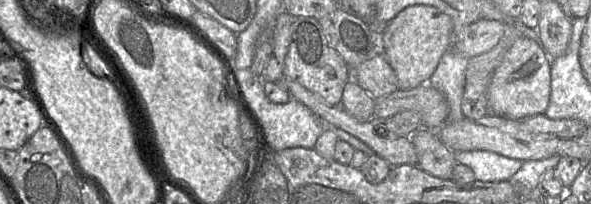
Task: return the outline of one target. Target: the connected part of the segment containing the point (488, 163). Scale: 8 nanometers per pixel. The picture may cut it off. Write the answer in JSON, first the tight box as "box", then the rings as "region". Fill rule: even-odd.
{"box":[454,150,523,182],"region":[[[485,150],[458,151],[454,157],[457,163],[473,170],[476,180],[483,182],[509,180],[523,165],[521,160]]]}

